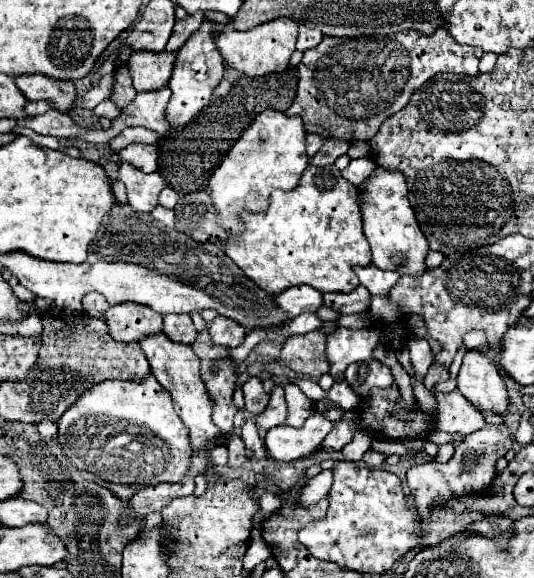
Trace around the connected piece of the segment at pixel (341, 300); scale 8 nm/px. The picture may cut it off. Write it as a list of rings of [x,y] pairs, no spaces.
[[[357,286],[353,292],[349,294],[341,294],[341,292],[325,292],[323,294],[323,304],[329,306],[335,312],[341,314],[357,314],[369,308],[369,298],[371,294],[367,292],[367,288]]]

